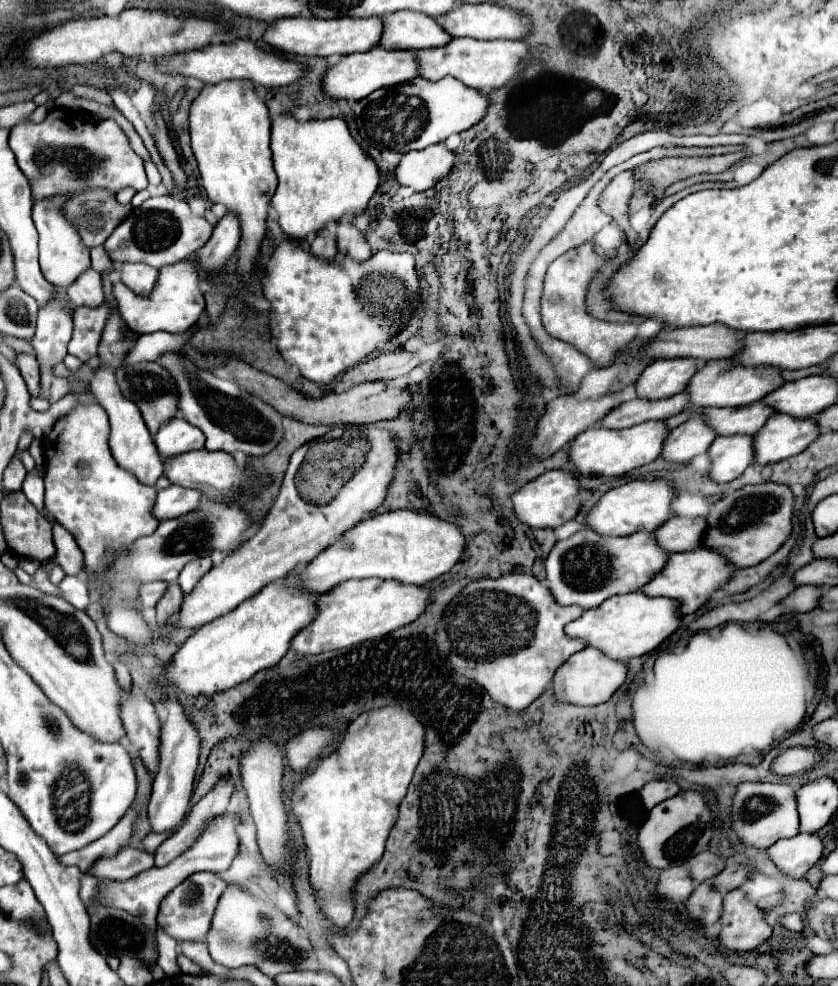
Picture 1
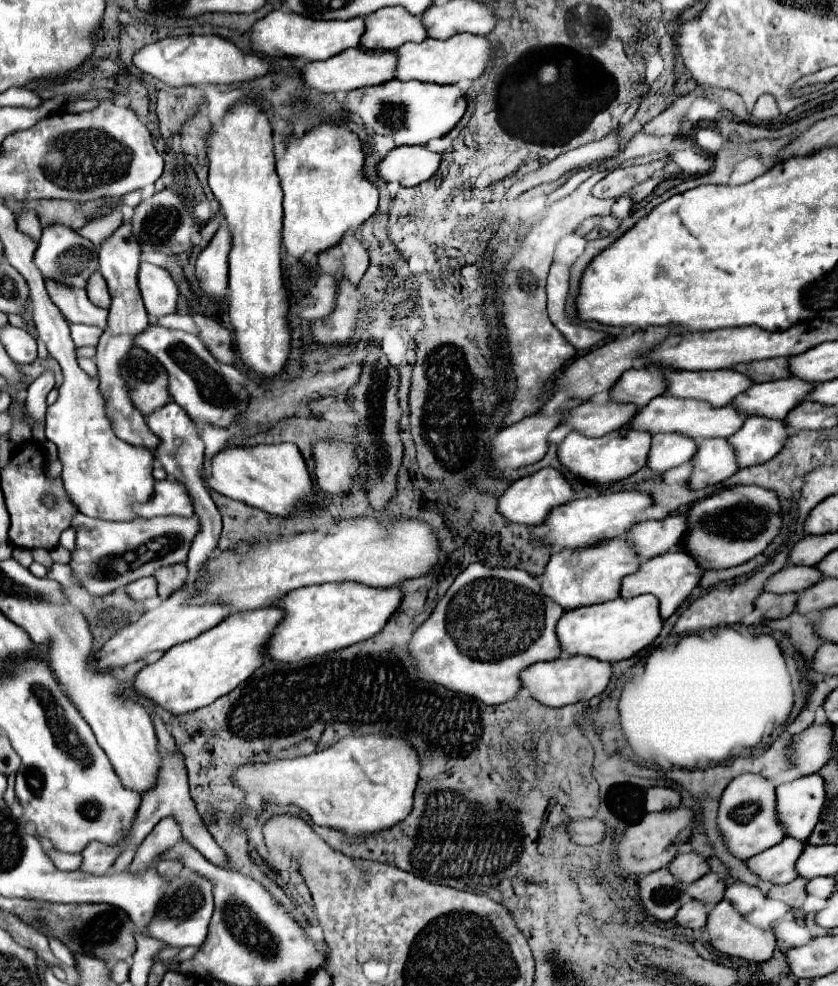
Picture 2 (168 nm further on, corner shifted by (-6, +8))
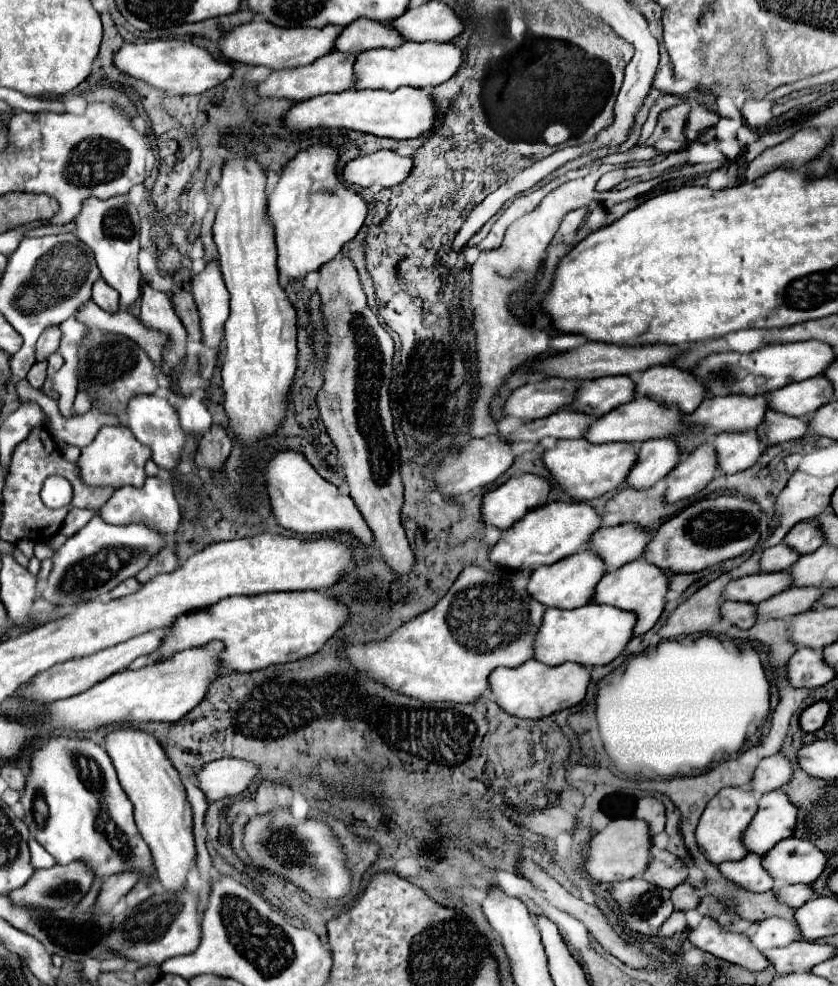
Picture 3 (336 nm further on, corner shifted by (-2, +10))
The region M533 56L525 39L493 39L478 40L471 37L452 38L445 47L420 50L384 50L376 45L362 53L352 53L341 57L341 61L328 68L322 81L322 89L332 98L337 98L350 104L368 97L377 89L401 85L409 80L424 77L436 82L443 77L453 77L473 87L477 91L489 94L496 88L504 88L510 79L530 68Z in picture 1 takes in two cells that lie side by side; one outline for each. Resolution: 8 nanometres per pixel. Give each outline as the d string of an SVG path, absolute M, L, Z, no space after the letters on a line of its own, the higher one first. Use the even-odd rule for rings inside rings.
M471 37L452 38L445 47L415 50L419 59L420 76L436 82L443 77L453 77L464 83L464 86L473 87L477 91L489 94L496 88L504 88L510 79L525 72L524 67L530 68L533 56L530 46L525 39L493 39L478 40Z
M376 45L362 53L352 53L341 57L341 61L328 68L322 81L322 89L332 98L337 98L350 104L368 97L377 89L401 85L420 76L419 59L415 50L384 50Z

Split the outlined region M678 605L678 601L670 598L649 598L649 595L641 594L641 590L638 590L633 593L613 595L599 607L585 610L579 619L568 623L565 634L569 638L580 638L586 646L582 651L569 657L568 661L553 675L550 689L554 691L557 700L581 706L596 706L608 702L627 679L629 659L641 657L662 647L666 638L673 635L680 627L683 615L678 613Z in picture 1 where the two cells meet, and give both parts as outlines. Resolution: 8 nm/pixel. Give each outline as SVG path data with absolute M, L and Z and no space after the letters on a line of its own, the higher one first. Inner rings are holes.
M641 590L613 595L599 607L585 610L579 619L565 628L569 638L580 638L589 647L595 647L611 659L626 661L650 653L664 645L666 638L680 627L683 615L678 613L678 601L670 598L649 598Z
M586 645L585 649L574 653L562 667L558 668L553 675L550 689L554 691L555 697L561 702L581 706L596 706L608 702L614 692L623 686L627 675L628 665L626 661L608 658L604 652Z

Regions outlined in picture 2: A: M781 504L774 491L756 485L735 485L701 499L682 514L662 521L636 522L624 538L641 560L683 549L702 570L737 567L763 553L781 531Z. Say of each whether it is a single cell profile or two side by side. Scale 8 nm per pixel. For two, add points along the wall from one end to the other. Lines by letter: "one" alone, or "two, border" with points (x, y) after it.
A: two, border (685, 513), (686, 530), (680, 540), (681, 548)

